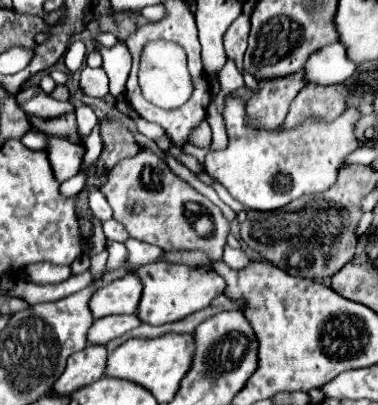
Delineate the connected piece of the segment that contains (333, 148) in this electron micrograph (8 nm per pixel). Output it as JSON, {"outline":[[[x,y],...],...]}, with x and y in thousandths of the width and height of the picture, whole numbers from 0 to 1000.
{"outline":[[[603,235],[593,244],[603,363],[593,373],[550,373],[540,417],[656,516],[730,521],[762,506],[772,491],[820,477],[852,477],[889,452],[889,427],[910,412],[915,388],[958,358],[937,328],[952,289],[958,284],[942,264],[921,264],[884,299],[815,294],[772,319],[730,314],[704,323],[656,304],[651,259],[635,240]]]}

